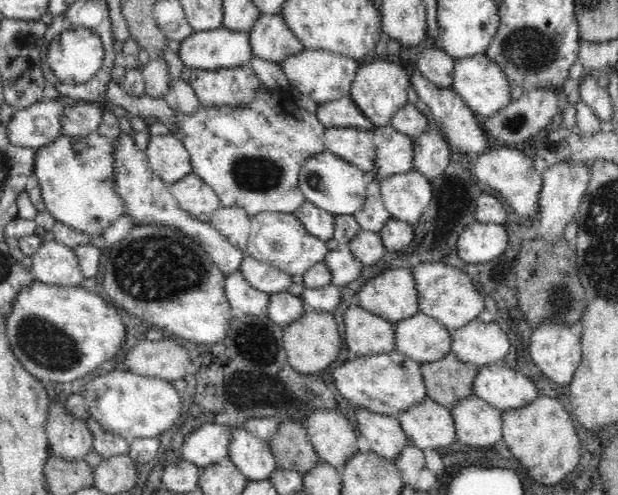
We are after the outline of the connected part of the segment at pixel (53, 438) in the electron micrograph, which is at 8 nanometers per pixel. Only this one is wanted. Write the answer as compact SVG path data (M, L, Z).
M50 401L45 427L50 456L77 462L93 449L91 430L83 419L66 411L64 401Z

